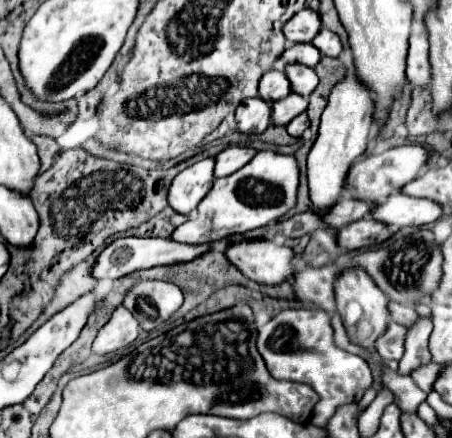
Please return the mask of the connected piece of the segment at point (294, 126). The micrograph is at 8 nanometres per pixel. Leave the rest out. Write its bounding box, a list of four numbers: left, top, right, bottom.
[287,114,309,138]

